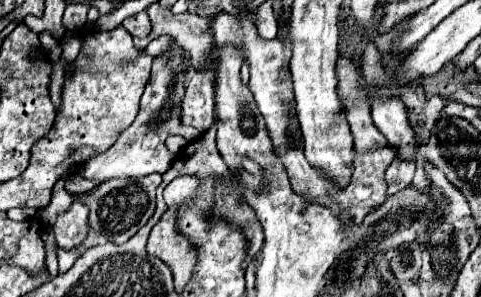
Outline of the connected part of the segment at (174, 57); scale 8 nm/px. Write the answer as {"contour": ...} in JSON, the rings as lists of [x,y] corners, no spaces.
{"contour":[[[175,44],[175,48],[171,48],[167,54],[157,56],[153,60],[151,78],[143,92],[137,118],[133,120],[129,128],[125,128],[119,134],[117,142],[105,154],[95,156],[87,164],[81,166],[79,172],[83,178],[105,182],[111,178],[129,178],[129,176],[139,178],[153,172],[165,174],[167,168],[171,168],[171,152],[165,148],[165,138],[171,134],[179,134],[187,142],[191,142],[199,136],[196,128],[181,126],[181,100],[185,94],[187,72],[189,72],[189,66],[183,64],[185,60],[183,52],[185,50],[179,44]]]}

